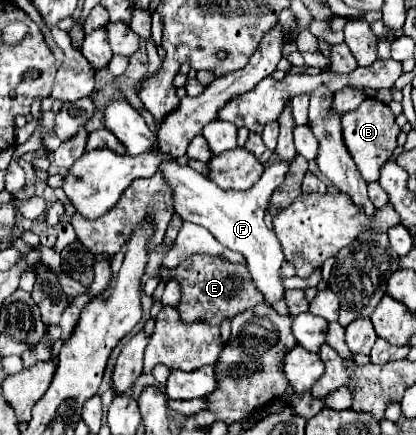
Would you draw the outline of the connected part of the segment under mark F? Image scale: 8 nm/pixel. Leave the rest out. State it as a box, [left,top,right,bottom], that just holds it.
[162,160,292,304]

